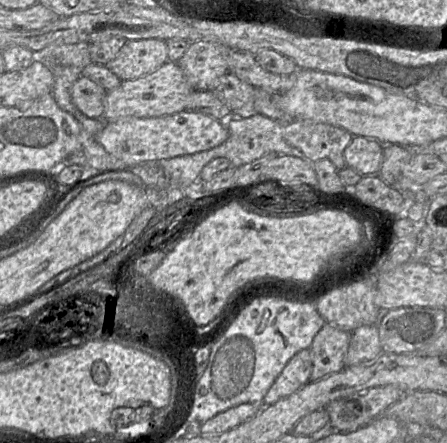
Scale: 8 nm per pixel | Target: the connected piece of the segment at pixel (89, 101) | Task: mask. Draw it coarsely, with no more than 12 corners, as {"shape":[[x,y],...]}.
{"shape":[[85,76],[72,86],[77,109],[102,119],[107,91]]}

